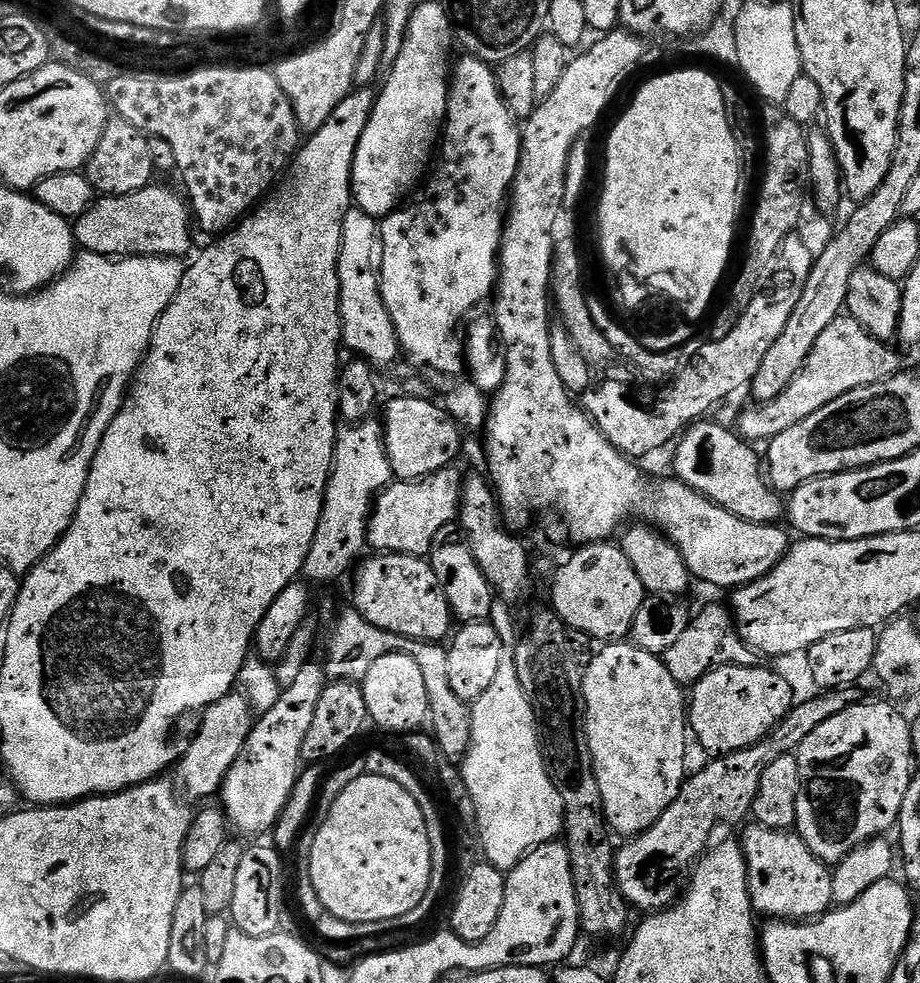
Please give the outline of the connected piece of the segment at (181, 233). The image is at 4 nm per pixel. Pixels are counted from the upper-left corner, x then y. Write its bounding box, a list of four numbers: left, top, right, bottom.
[74,186,193,258]

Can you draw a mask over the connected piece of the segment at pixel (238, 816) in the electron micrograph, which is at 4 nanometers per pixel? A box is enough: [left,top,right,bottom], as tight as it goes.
[218,662,325,836]

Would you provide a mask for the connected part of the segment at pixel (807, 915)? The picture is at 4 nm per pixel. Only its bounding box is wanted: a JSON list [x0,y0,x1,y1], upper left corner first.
[738,822,834,922]

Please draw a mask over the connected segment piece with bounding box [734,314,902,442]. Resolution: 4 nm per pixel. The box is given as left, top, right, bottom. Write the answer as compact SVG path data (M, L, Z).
M840 315L834 322L830 322L830 326L826 326L826 330L822 330L818 342L814 342L814 350L788 389L778 394L778 398L756 402L751 405L753 408L742 409L734 423L735 431L745 442L767 442L782 434L782 430L798 426L802 418L810 418L810 414L822 410L822 406L834 402L834 398L850 390L858 390L862 386L900 375L900 356L888 347L892 346L886 346L885 341L870 335L853 316Z

